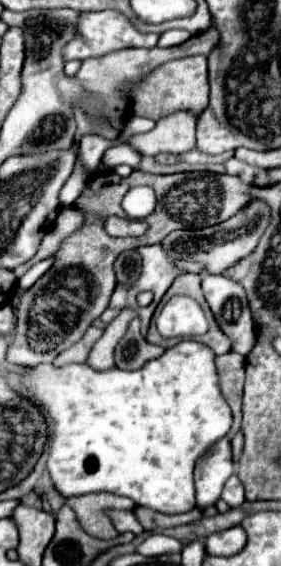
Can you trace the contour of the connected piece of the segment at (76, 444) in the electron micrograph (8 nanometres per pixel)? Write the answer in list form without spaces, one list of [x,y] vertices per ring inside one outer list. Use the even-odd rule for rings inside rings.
[[[182,340],[176,346],[168,348],[160,358],[154,358],[150,362],[146,362],[140,370],[120,370],[120,368],[110,368],[110,370],[94,370],[88,364],[68,364],[62,368],[54,368],[52,364],[40,364],[36,368],[30,368],[30,372],[22,378],[24,380],[24,388],[26,394],[40,406],[40,410],[44,412],[48,424],[50,424],[50,438],[46,444],[46,454],[48,454],[48,472],[52,476],[54,488],[70,498],[70,496],[80,496],[80,494],[90,494],[90,492],[110,492],[110,494],[118,494],[118,496],[126,496],[132,498],[136,502],[136,506],[146,506],[164,514],[180,514],[180,512],[188,512],[196,506],[196,496],[194,496],[194,464],[196,458],[216,440],[220,440],[222,436],[226,436],[226,432],[230,430],[232,424],[232,412],[228,402],[222,398],[220,386],[218,386],[218,370],[214,364],[216,354],[212,352],[210,346],[196,342],[196,340]]]

